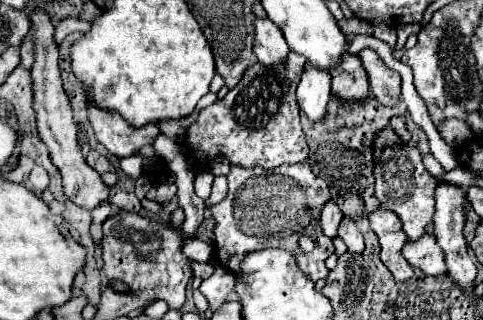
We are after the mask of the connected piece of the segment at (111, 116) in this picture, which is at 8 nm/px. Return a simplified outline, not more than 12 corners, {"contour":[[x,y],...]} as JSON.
{"contour":[[89,109],[95,137],[115,157],[135,155],[161,133],[121,115]]}

